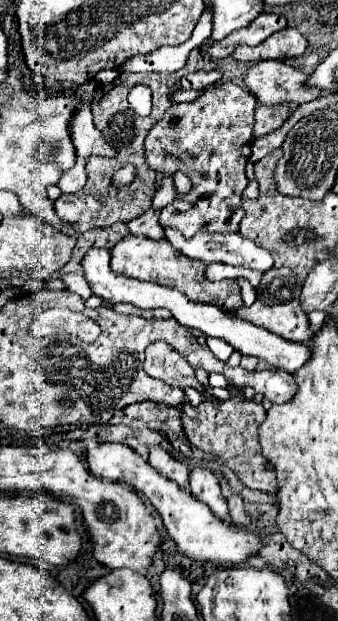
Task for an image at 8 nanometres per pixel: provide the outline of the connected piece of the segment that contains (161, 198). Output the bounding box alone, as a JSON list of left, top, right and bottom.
[152,179,174,209]

